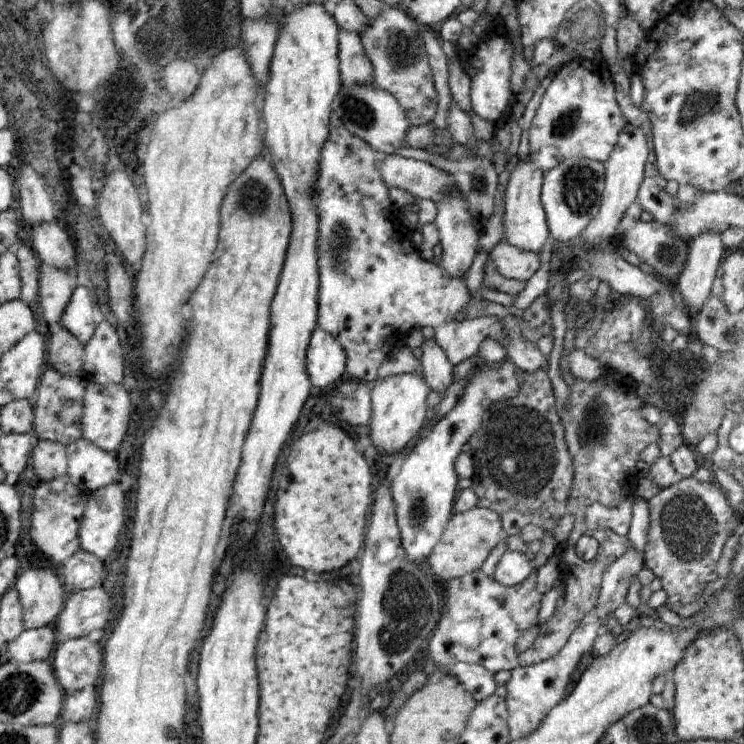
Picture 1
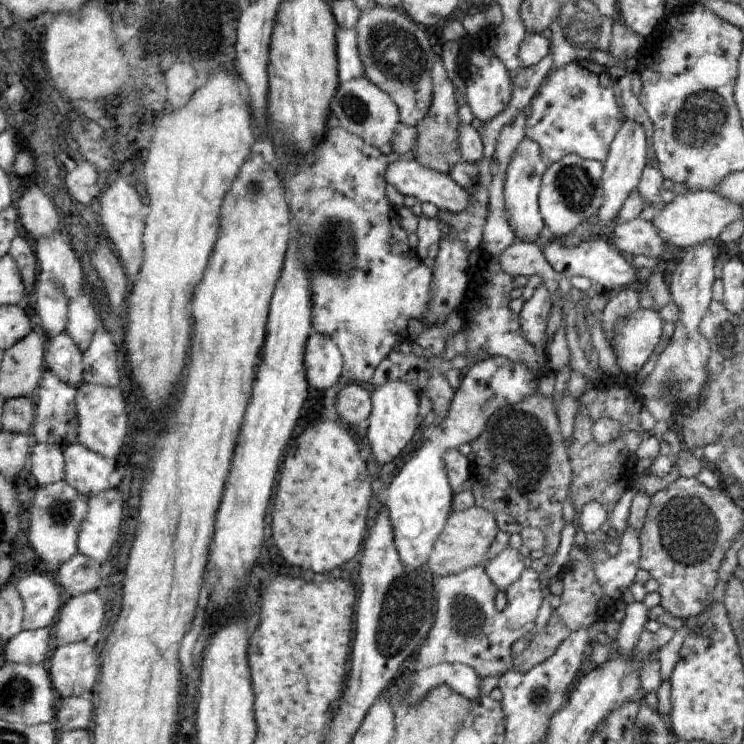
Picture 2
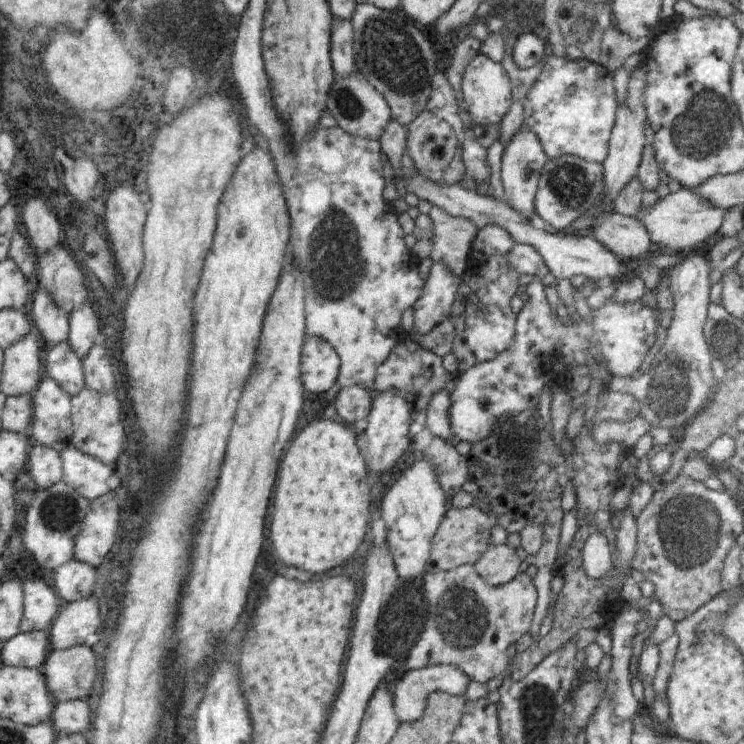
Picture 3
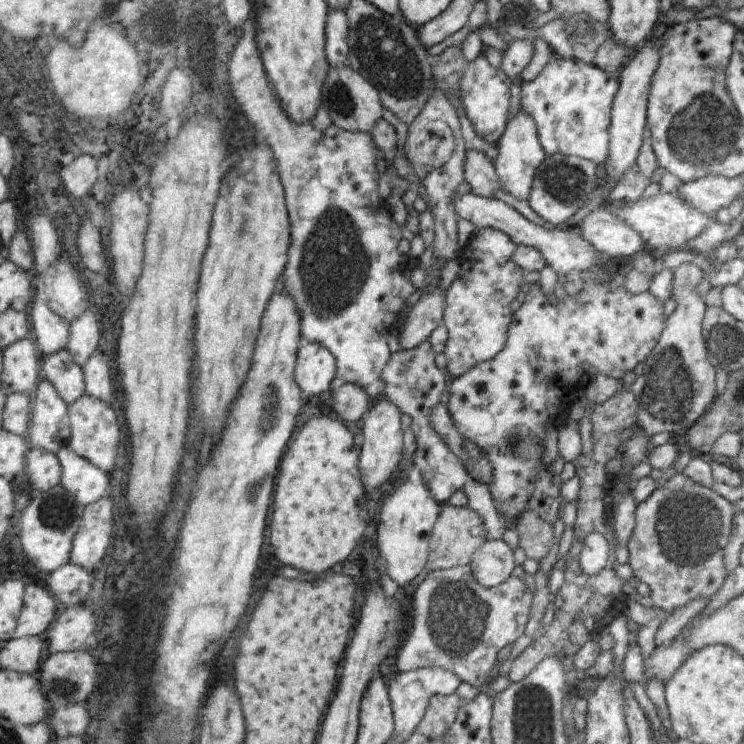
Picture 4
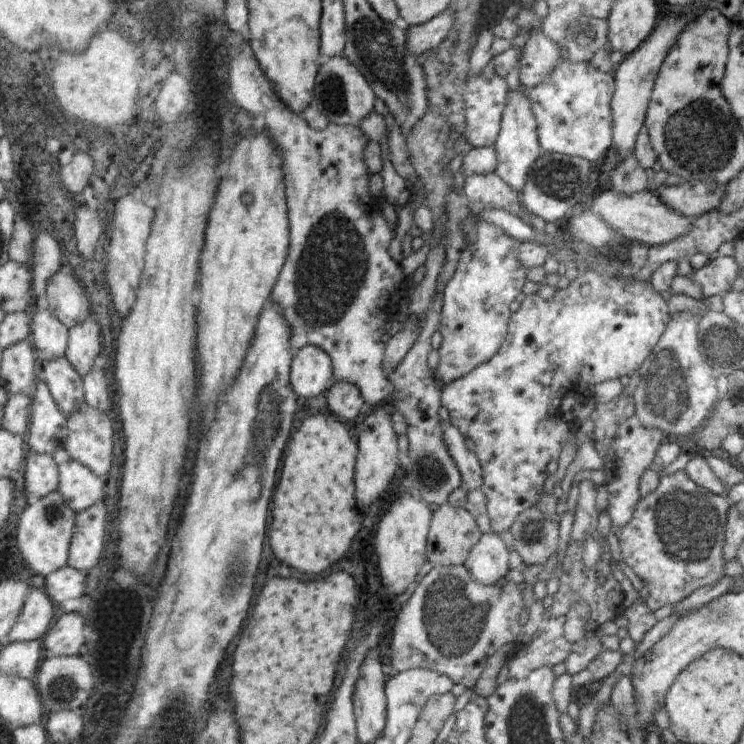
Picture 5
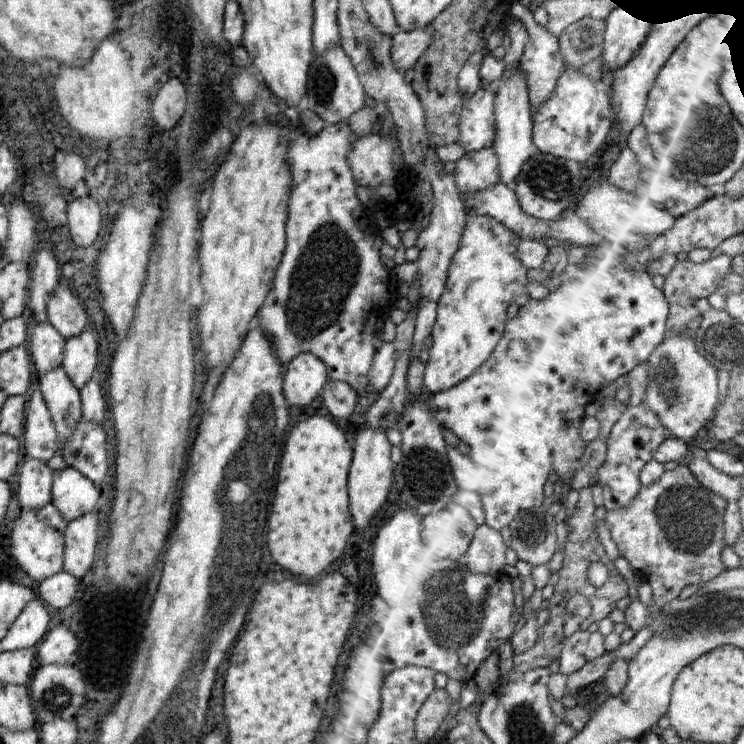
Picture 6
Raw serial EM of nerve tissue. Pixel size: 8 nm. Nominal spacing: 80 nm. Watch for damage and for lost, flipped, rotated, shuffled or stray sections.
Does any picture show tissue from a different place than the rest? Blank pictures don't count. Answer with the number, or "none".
none

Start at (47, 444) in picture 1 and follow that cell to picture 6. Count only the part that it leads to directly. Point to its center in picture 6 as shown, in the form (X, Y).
(36, 479)

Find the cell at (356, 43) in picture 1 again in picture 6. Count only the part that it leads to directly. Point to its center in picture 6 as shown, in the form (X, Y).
(325, 30)

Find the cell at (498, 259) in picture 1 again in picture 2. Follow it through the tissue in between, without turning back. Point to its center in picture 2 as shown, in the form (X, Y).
(523, 259)

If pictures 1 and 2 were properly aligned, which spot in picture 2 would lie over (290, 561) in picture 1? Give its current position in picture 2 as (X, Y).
(290, 561)

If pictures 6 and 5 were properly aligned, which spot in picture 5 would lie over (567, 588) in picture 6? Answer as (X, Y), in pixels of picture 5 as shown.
(565, 592)

